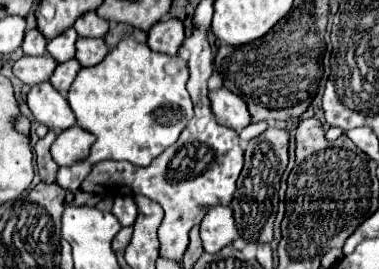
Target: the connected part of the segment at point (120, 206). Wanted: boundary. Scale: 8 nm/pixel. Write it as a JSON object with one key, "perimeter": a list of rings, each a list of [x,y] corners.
{"perimeter":[[[129,196],[117,198],[111,212],[117,216],[117,220],[121,222],[121,226],[133,226],[133,222],[137,218],[137,206],[135,206],[133,198],[129,198]]]}

